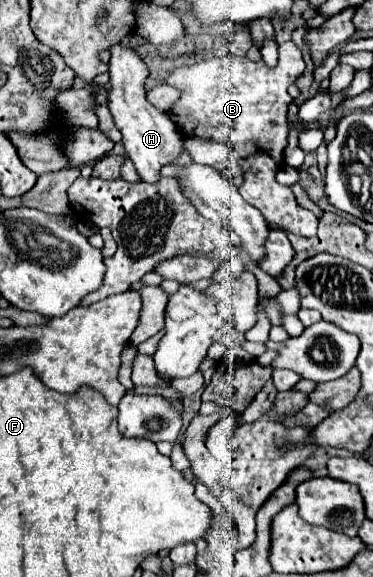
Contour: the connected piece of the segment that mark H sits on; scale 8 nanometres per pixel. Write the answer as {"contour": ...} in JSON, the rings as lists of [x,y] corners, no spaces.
{"contour":[[[113,46],[111,48],[109,74],[111,74],[111,92],[109,92],[109,104],[107,106],[115,118],[117,128],[123,134],[121,142],[125,146],[125,152],[127,152],[129,160],[135,164],[135,170],[141,176],[141,180],[155,184],[161,178],[159,170],[165,164],[175,162],[185,152],[183,136],[175,128],[175,124],[167,118],[167,114],[163,114],[161,110],[157,110],[155,106],[151,106],[147,102],[143,84],[149,76],[149,70],[147,70],[145,62],[137,56],[135,50],[123,48],[123,46]]]}

